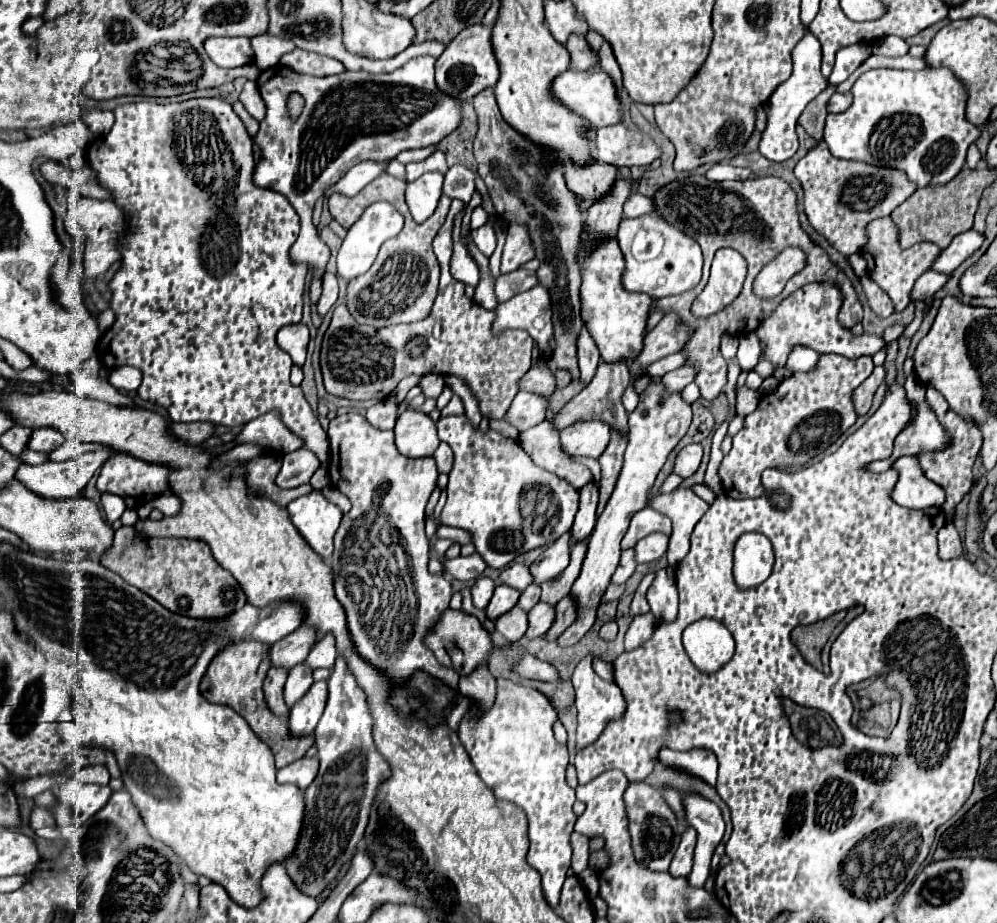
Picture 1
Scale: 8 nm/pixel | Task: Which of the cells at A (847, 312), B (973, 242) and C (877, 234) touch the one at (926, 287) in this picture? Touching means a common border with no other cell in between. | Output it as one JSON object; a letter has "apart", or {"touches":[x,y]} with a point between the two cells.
{"A":"apart","B":{"touches":[939,271]},"C":{"touches":[914,284]}}

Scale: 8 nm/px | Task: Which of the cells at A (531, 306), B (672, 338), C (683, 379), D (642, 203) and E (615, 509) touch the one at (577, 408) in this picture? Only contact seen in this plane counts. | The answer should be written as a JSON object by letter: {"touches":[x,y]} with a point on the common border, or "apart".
{"A":"apart","B":{"touches":[629,373]},"C":"apart","D":"apart","E":{"touches":[628,424]}}

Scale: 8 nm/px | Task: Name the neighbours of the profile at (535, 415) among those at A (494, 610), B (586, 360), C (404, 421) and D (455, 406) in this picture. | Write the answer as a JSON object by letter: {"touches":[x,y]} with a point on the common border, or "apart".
{"A":"apart","B":"apart","C":"apart","D":"apart"}

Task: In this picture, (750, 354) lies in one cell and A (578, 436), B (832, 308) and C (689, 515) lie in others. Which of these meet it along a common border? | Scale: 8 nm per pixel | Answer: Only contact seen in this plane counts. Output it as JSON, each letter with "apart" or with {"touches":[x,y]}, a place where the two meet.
{"A":"apart","B":{"touches":[760,341]},"C":"apart"}

